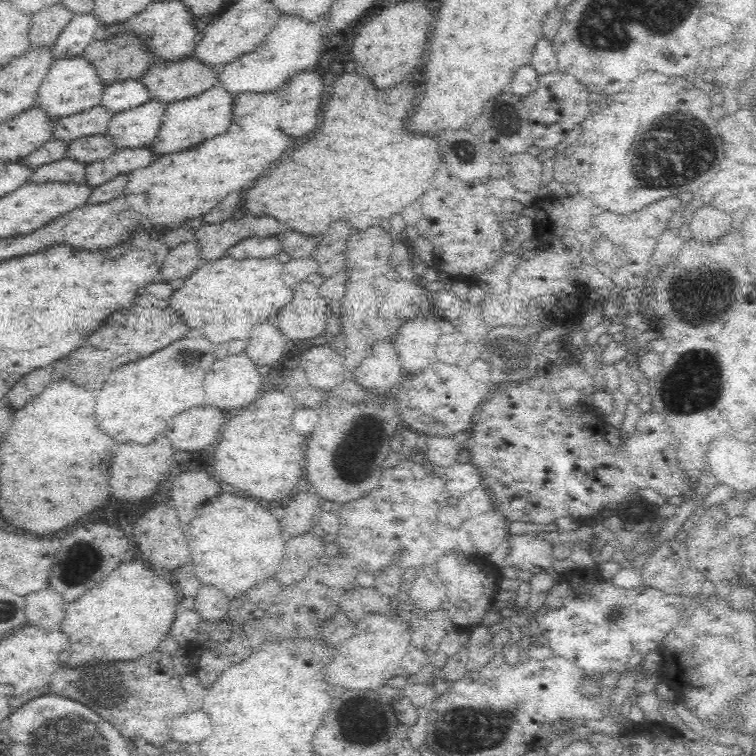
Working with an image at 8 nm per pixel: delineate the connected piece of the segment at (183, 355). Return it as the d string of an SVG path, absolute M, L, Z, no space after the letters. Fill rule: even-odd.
M202 336L180 338L170 346L130 364L116 368L96 398L98 426L116 442L148 444L156 434L164 432L168 420L178 412L202 406L204 374L214 364L214 344Z

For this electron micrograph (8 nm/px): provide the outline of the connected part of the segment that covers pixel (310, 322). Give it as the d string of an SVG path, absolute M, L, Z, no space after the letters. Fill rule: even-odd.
M308 280L292 289L293 299L278 312L280 330L290 340L304 340L322 334L328 324L330 300L320 295L319 286Z

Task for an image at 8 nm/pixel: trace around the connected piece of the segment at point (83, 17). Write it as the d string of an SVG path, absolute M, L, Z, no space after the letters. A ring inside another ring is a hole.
M92 11L90 14L76 14L72 22L65 27L66 30L60 33L60 38L56 40L56 48L53 50L54 59L80 55L90 43L97 42L95 32L98 23L98 17Z

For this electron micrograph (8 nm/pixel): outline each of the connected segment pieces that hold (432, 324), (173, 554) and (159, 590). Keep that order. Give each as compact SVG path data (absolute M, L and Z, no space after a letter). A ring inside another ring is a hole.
M437 315L417 316L398 330L394 346L398 348L404 370L418 372L424 368L424 362L430 364L436 360L436 342L442 336L438 321Z
M166 504L150 508L136 520L134 530L140 550L154 566L178 568L188 560L188 542L174 508Z
M136 560L120 564L114 572L110 572L110 576L106 580L102 580L102 584L98 584L98 588L92 588L82 598L78 598L76 602L70 602L66 606L66 618L62 622L62 628L70 636L72 656L70 656L70 660L63 660L63 662L88 664L94 660L132 660L146 652L156 650L160 646L160 642L170 635L179 611L179 608L176 610L176 602L178 602L176 590L172 588L172 584L168 580L162 580L158 574L154 574L150 570L150 566L140 564Z

